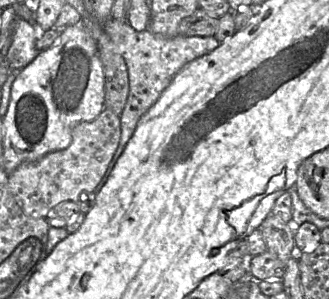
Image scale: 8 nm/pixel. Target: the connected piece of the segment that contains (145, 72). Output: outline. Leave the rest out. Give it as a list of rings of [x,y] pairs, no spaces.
[[[110,19],[104,23],[103,30],[108,34],[115,49],[125,61],[128,72],[129,92],[123,111],[119,116],[121,132],[117,149],[94,193],[99,192],[106,183],[117,160],[130,140],[139,119],[158,100],[162,92],[171,83],[173,77],[189,62],[210,53],[220,43],[214,36],[178,35],[175,37],[164,37],[151,32],[148,28],[136,31],[126,19]]]

